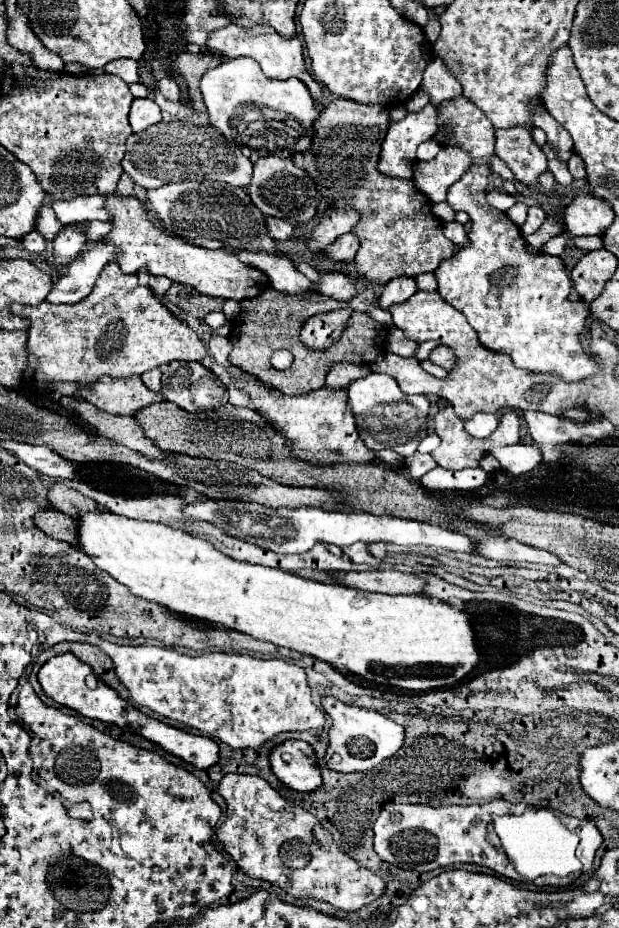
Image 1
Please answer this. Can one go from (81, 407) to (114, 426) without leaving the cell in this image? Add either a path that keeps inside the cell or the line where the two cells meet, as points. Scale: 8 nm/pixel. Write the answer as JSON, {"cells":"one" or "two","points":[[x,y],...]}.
{"cells":"one","points":[[98,419]]}

